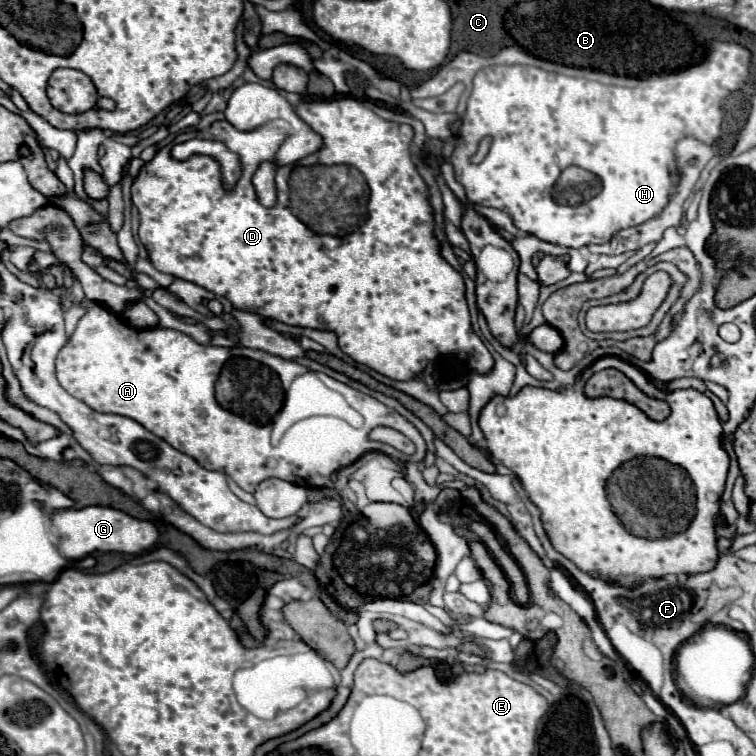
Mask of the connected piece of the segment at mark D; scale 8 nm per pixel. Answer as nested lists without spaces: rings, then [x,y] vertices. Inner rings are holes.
[[[340,98],[332,102],[302,102],[296,112],[306,120],[306,124],[310,124],[314,132],[322,134],[324,138],[324,146],[304,158],[300,164],[348,164],[364,174],[370,188],[366,224],[342,240],[328,234],[316,234],[292,214],[288,202],[288,176],[278,174],[278,202],[272,208],[264,208],[258,202],[250,180],[258,164],[264,160],[276,160],[276,152],[284,140],[284,130],[262,124],[254,130],[238,132],[230,122],[222,120],[214,122],[206,130],[194,130],[176,136],[140,168],[132,182],[132,204],[138,208],[140,221],[139,239],[148,250],[154,268],[204,286],[206,290],[228,298],[238,310],[280,320],[290,326],[334,330],[344,354],[392,380],[410,380],[422,374],[426,362],[438,362],[438,366],[452,376],[490,372],[494,360],[484,342],[472,334],[470,312],[464,298],[464,280],[454,268],[450,268],[450,264],[446,264],[446,260],[442,260],[438,240],[432,234],[434,218],[428,204],[428,188],[414,168],[408,152],[414,136],[412,128],[406,124],[386,122],[352,98]],[[200,136],[206,140],[218,140],[226,144],[230,152],[238,154],[242,176],[232,192],[226,190],[220,164],[212,156],[190,156],[182,162],[170,156],[174,144]]]

